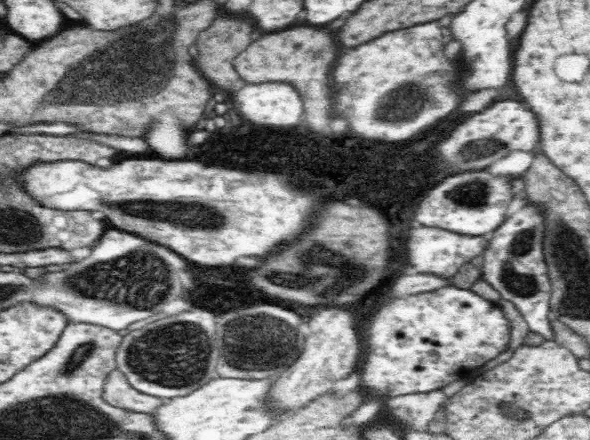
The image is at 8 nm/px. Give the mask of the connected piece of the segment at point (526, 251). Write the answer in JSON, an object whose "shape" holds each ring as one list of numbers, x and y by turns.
{"shape":[[524,206,521,210,495,229,489,244,483,249,483,278,491,288,495,288,501,299,510,302,523,315,528,330,552,340,552,328,548,312,550,311,551,281,544,261,542,240,544,222,535,207]]}

